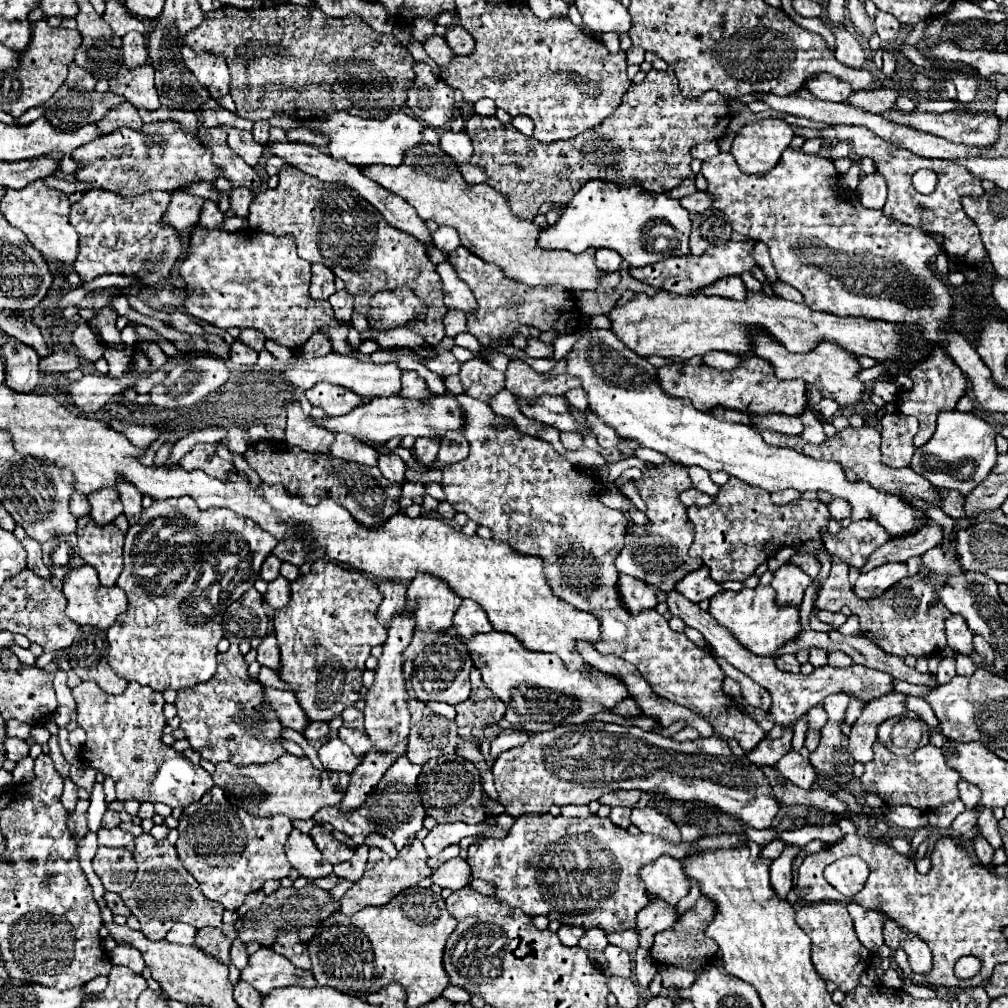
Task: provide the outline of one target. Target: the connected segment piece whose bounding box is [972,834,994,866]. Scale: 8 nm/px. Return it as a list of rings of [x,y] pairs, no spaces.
[[[980,834],[980,836],[976,836],[972,842],[974,842],[974,852],[976,852],[976,856],[980,858],[980,862],[982,862],[982,864],[986,864],[986,866],[990,866],[990,860],[992,860],[994,848],[984,840],[984,836],[982,836],[982,834]]]

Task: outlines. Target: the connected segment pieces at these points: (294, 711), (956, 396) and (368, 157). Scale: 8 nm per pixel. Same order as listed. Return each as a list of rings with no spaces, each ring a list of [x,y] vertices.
[[[264,686],[264,706],[262,708],[264,712],[266,710],[276,712],[280,724],[292,730],[304,732],[304,728],[308,726],[308,720],[296,702],[296,696],[290,690],[276,690],[276,688]]]
[[[936,346],[928,358],[920,360],[910,372],[908,372],[910,380],[914,382],[912,390],[900,390],[896,394],[896,408],[902,414],[910,414],[916,416],[920,422],[918,434],[914,438],[914,446],[920,448],[922,444],[926,444],[932,434],[934,434],[934,426],[936,426],[936,416],[944,410],[954,410],[958,400],[966,394],[966,386],[968,386],[968,378],[966,374],[956,366],[956,362],[946,354],[946,350],[942,346]]]
[[[330,112],[324,114],[318,120],[306,120],[302,122],[306,128],[310,128],[316,134],[322,134],[328,138],[328,154],[334,158],[344,158],[346,162],[354,166],[368,166],[368,164],[390,164],[398,166],[402,164],[402,156],[408,148],[422,142],[422,128],[424,122],[416,120],[404,112],[390,114],[386,120],[364,120],[358,116],[352,116],[350,112]]]

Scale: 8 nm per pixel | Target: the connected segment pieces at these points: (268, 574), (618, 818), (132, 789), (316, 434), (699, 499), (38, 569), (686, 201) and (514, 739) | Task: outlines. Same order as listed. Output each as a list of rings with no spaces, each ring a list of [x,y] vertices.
[[[270,554],[266,560],[264,560],[264,564],[262,564],[262,572],[260,572],[260,578],[264,578],[266,582],[272,582],[274,578],[278,578],[278,574],[280,574],[280,560],[274,556],[274,554]]]
[[[612,808],[610,820],[620,828],[628,828],[630,826],[630,812],[632,812],[632,808]]]
[[[82,682],[72,690],[78,704],[78,726],[86,730],[86,744],[80,756],[104,774],[110,774],[116,782],[118,800],[138,802],[164,802],[172,808],[188,806],[198,802],[212,786],[212,776],[202,768],[194,766],[182,754],[160,742],[166,718],[162,714],[164,698],[138,682],[130,682],[126,692],[110,696],[102,692],[94,682]]]
[[[292,402],[286,406],[288,410],[288,426],[286,426],[286,442],[292,446],[298,446],[306,452],[316,452],[328,456],[328,450],[332,446],[334,434],[326,432],[324,428],[310,422],[308,416],[304,416],[298,402]]]
[[[688,488],[680,494],[680,502],[684,506],[708,506],[708,504],[712,504],[712,500],[714,500],[714,496],[708,496],[696,488]]]
[[[26,538],[26,540],[22,542],[22,546],[24,546],[24,550],[28,552],[28,570],[32,570],[32,572],[36,572],[36,574],[40,574],[40,576],[44,576],[44,578],[48,580],[52,574],[50,574],[50,570],[46,568],[46,564],[42,562],[40,544],[38,544],[36,540],[32,540],[32,538]]]
[[[696,190],[694,194],[682,198],[680,202],[682,202],[682,206],[688,208],[690,212],[704,212],[706,208],[712,206],[712,194],[710,194],[710,192],[700,192],[700,190]]]
[[[502,732],[498,738],[494,738],[492,742],[492,748],[490,748],[490,758],[496,760],[496,756],[512,746],[518,746],[518,744],[524,744],[528,740],[526,734],[518,734],[518,732]]]

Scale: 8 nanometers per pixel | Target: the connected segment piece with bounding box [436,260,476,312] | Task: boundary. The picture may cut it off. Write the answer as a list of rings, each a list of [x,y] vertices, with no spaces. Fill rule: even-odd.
[[[448,260],[440,262],[436,266],[440,278],[442,278],[442,288],[444,288],[444,304],[448,308],[458,308],[458,310],[474,310],[476,308],[476,300],[472,290],[468,288],[468,284],[464,284],[464,280],[460,280],[460,276],[456,276],[456,270],[452,268],[452,264],[448,264]]]

